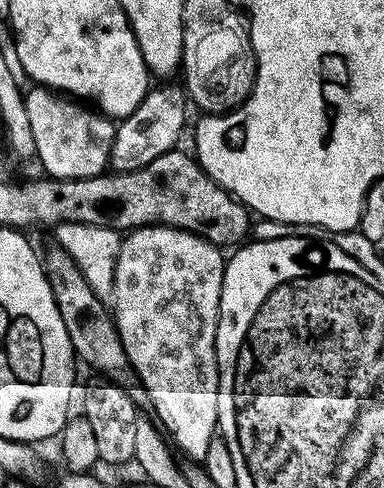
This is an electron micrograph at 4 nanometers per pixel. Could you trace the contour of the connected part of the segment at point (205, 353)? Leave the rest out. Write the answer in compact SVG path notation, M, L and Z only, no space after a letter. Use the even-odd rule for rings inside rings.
M156 225L130 230L122 238L114 261L111 316L117 327L117 336L121 339L140 386L149 392L149 403L157 410L156 420L164 434L189 461L204 461L207 445L211 445L211 437L219 431L219 373L215 337L226 262L222 248L216 243L208 243L203 237L178 227Z

